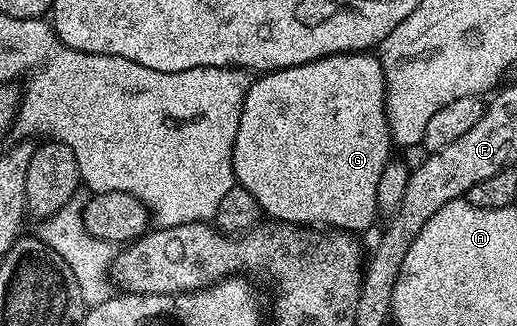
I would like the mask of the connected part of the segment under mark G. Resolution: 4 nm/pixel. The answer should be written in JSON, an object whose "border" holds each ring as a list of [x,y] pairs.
{"border":[[[368,51],[337,52],[334,56],[324,56],[318,60],[307,62],[303,66],[280,68],[277,72],[258,75],[250,83],[241,117],[237,123],[237,133],[233,143],[233,178],[234,181],[261,207],[262,213],[270,221],[282,224],[300,224],[302,226],[324,226],[325,228],[341,228],[344,232],[362,234],[379,220],[375,189],[379,187],[379,178],[383,174],[383,166],[391,163],[389,151],[394,151],[393,134],[389,130],[389,115],[385,113],[387,85],[381,69],[381,61]]]}

